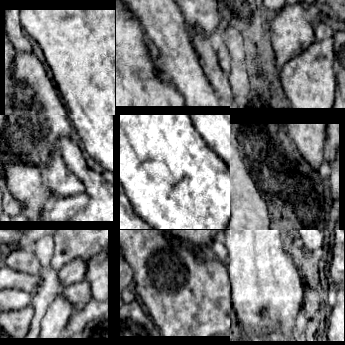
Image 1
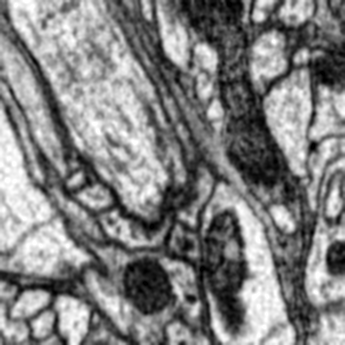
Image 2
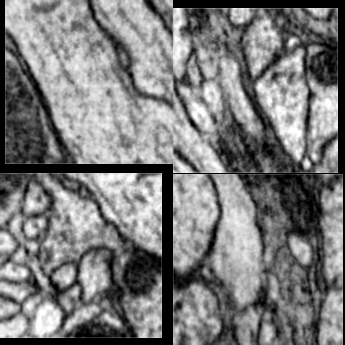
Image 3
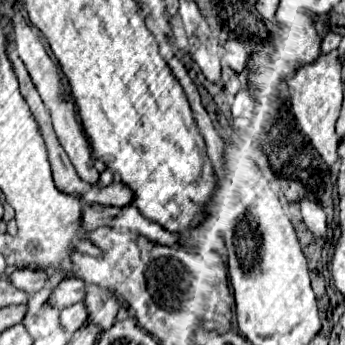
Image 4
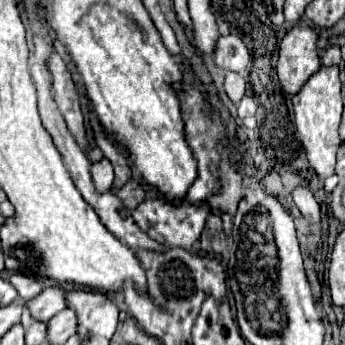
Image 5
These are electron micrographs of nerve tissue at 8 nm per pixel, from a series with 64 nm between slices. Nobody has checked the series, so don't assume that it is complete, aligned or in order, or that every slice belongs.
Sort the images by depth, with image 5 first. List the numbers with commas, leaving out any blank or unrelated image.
5, 2, 4, 1, 3

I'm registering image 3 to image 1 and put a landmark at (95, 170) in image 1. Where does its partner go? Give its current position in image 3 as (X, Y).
(68, 179)

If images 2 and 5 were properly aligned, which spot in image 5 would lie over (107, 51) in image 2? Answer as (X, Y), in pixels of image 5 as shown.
(139, 47)

